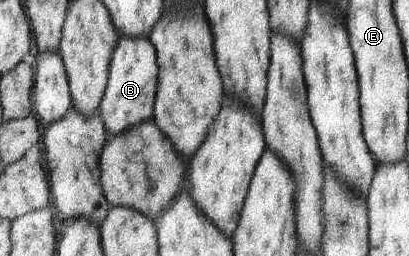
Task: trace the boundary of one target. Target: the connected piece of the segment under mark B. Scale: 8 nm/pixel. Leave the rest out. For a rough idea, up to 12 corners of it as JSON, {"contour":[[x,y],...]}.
{"contour":[[121,36],[100,113],[109,135],[154,121],[150,38]]}

